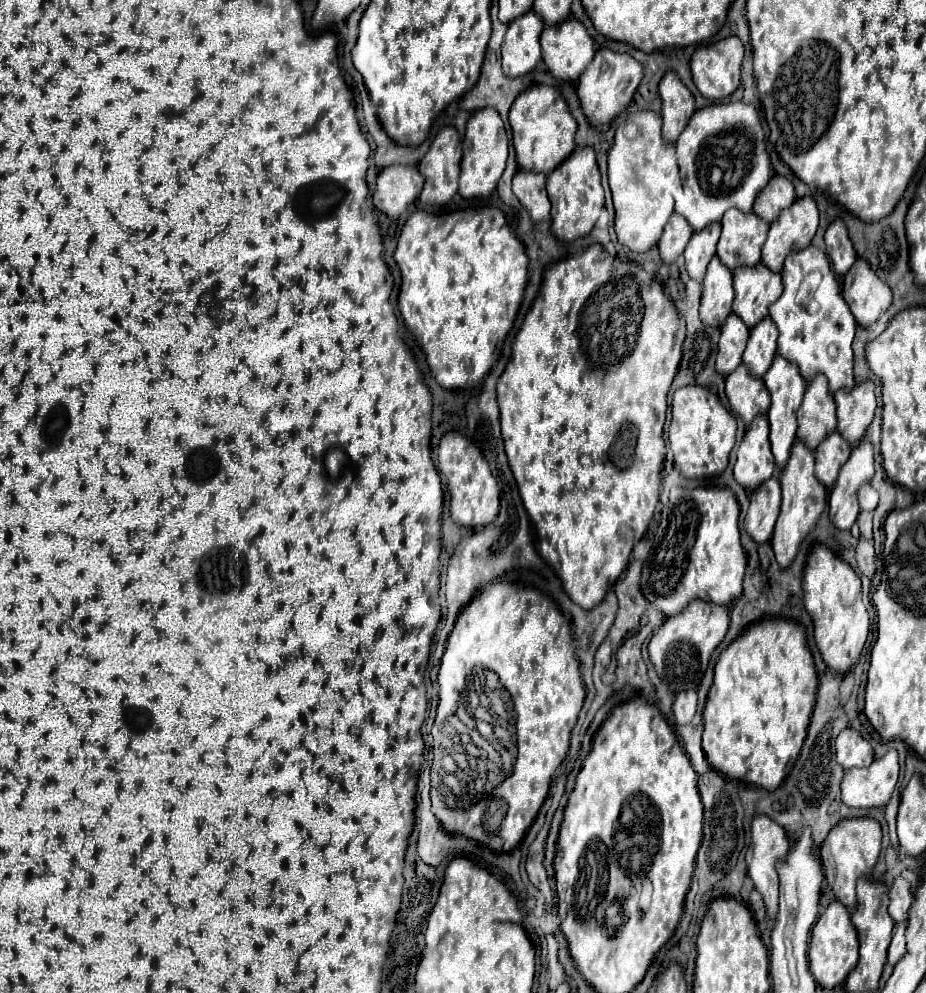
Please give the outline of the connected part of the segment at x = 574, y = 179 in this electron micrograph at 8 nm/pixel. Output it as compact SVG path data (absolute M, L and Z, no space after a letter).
M593 148L575 150L561 166L547 176L547 194L551 200L551 232L559 242L571 242L587 236L605 204L605 190L595 160Z

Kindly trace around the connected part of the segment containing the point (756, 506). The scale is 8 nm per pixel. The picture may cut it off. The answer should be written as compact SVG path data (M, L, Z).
M773 476L771 480L767 480L767 484L753 490L751 506L745 516L745 530L755 542L763 544L771 540L773 526L779 516L779 504L781 504L781 488L777 476Z

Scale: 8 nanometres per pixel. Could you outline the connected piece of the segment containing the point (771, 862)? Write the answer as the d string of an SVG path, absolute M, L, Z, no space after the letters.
M757 816L751 824L751 844L747 850L747 872L755 884L755 888L761 892L765 906L767 906L767 916L773 920L775 912L777 912L777 904L779 904L779 878L777 878L777 870L775 864L779 860L785 860L787 852L791 848L791 842L787 838L787 832L783 830L783 826L779 826L777 822L773 822L767 816Z

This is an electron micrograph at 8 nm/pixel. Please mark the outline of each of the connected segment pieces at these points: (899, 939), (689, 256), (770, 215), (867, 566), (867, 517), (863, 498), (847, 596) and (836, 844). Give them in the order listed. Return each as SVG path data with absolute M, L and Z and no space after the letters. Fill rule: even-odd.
M907 916L903 920L903 924L895 924L893 928L893 940L889 946L889 964L897 964L897 960L905 954L905 930L907 930Z
M709 224L707 228L695 232L685 248L685 266L693 280L703 280L707 272L707 264L715 256L715 248L719 242L721 224Z
M773 176L767 188L757 196L753 212L771 224L773 220L777 220L779 212L789 208L793 202L795 202L793 184L787 178Z
M859 536L859 544L857 544L857 562L859 562L859 570L867 576L873 578L875 572L875 550L873 550L873 542Z
M861 512L859 518L857 518L857 524L861 528L861 534L867 536L867 538L873 538L873 532L871 532L871 518L873 518L873 512Z
M869 482L863 484L863 488L859 488L859 504L861 504L861 510L875 510L877 506L877 492Z
M815 546L803 572L803 602L815 624L815 644L831 672L847 674L859 662L869 634L869 614L861 600L861 578L827 546Z
M847 818L841 820L827 836L821 846L821 864L825 872L825 880L831 886L835 898L845 904L849 910L857 906L855 886L859 878L869 878L879 860L881 852L881 824L873 818Z

